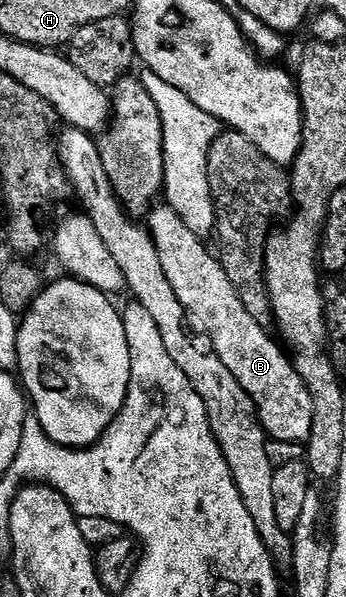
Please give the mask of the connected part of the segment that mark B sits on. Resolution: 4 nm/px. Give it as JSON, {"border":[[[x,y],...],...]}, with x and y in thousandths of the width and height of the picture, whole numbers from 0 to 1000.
{"border":[[[457,342],[431,353],[434,379],[428,390],[445,402],[445,412],[457,417],[462,442],[474,449],[474,462],[486,462],[486,476],[497,476],[497,489],[509,489],[509,503],[535,516],[540,528],[572,538],[572,546],[587,553],[613,585],[647,603],[647,616],[682,630],[682,637],[717,657],[743,685],[746,700],[754,704],[757,719],[792,739],[882,742],[899,727],[905,710],[905,677],[899,658],[887,647],[867,637],[867,630],[850,621],[847,605],[832,598],[829,588],[769,554],[772,548],[740,538],[728,523],[705,516],[682,482],[671,482],[671,469],[659,469],[639,437],[616,424],[595,420],[598,407],[572,399],[497,347]]]}

